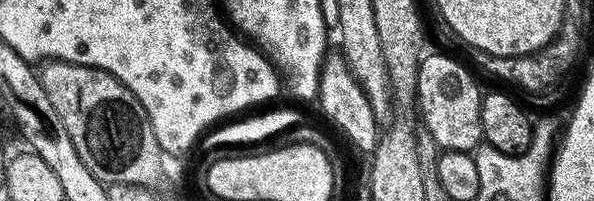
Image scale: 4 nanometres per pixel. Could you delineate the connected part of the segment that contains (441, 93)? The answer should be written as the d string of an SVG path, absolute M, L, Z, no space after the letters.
M425 53L420 59L416 85L419 121L430 132L441 151L453 150L467 154L475 151L475 146L484 142L480 111L482 90L476 87L476 78L471 74L473 71L465 66L448 54Z

